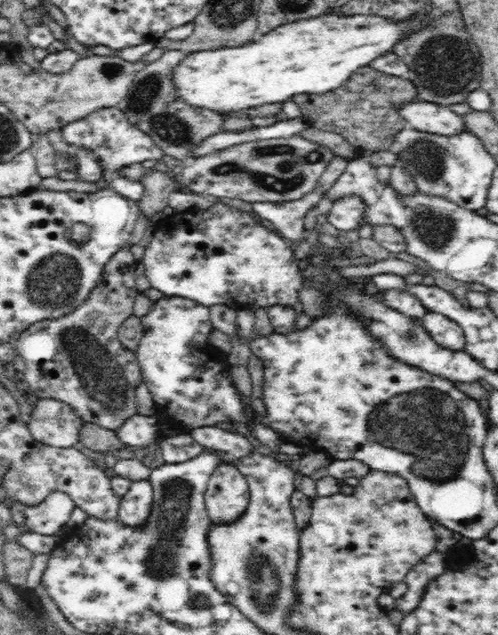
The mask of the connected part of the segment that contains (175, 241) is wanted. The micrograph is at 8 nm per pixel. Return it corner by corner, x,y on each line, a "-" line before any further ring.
218,201
202,210
191,208
175,214
171,224
169,218
150,229
152,236
145,247
142,263
151,287
160,290
167,297
181,297
197,301
207,308
224,304
232,310
239,307
259,308
283,305
293,308
298,314
304,313
297,293
305,282
294,258
291,244
284,240
276,230
267,229
245,210
228,206
226,201

